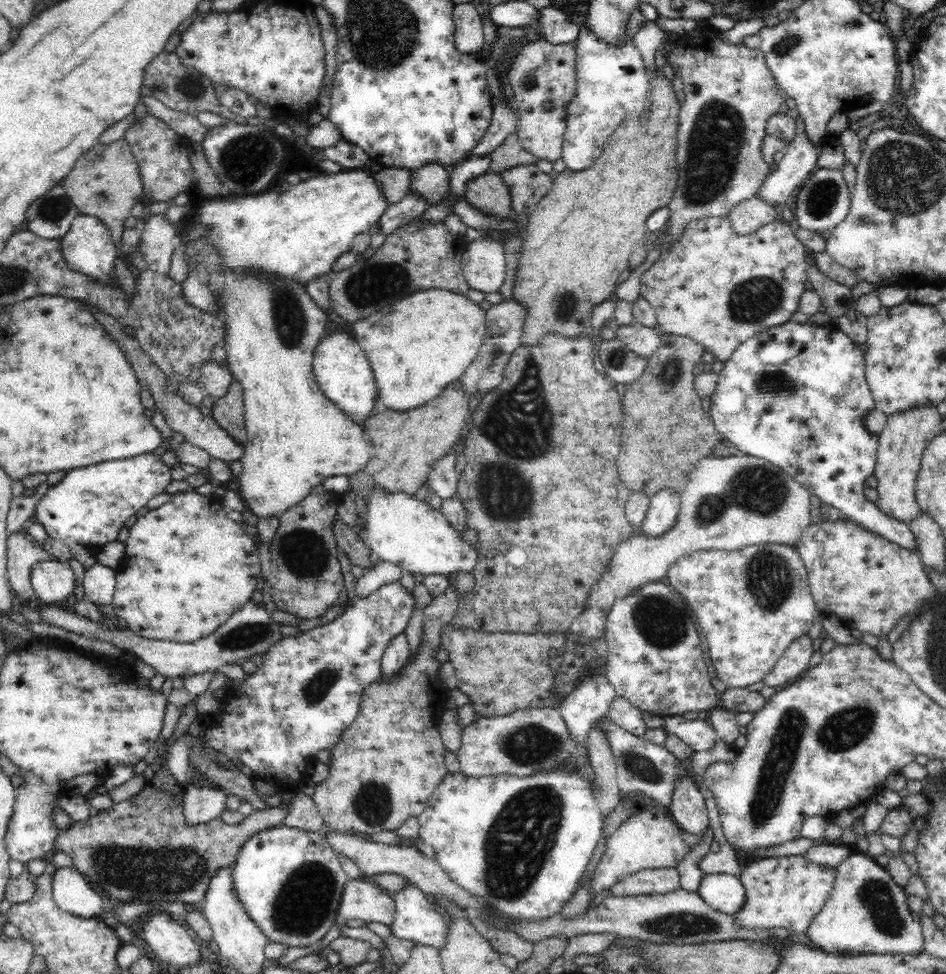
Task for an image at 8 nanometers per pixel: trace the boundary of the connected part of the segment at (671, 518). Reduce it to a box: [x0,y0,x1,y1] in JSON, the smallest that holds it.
[638,488,682,536]

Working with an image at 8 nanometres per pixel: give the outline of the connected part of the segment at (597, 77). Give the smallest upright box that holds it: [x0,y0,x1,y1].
[562,8,648,172]

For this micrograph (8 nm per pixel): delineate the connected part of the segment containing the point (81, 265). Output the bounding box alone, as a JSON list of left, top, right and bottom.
[62,216,118,282]

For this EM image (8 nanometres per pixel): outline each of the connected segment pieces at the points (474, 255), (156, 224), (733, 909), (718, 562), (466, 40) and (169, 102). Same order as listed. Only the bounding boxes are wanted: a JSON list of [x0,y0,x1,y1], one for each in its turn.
[[462,238,506,294],[142,214,178,274],[696,874,746,916],[668,544,818,688],[452,2,484,54],[144,52,234,120]]

